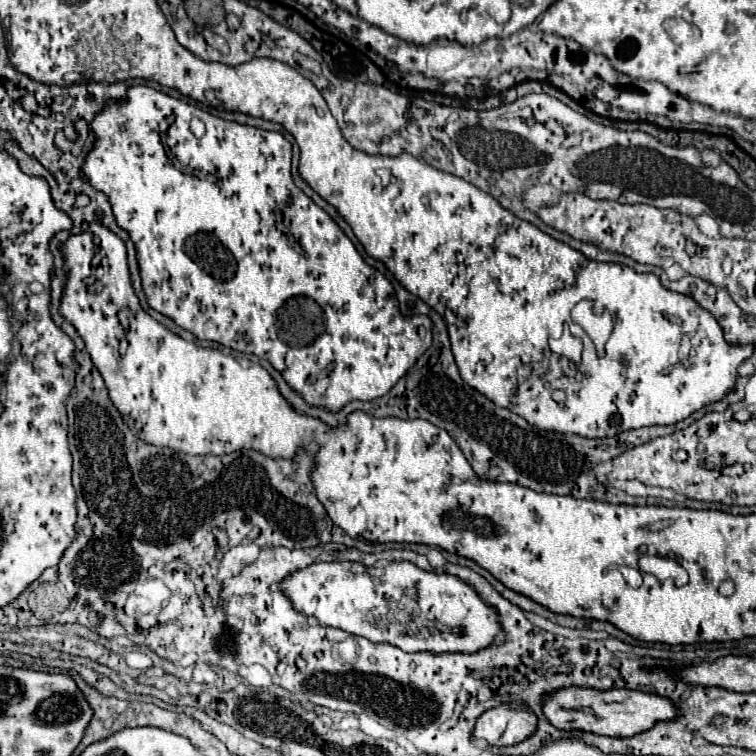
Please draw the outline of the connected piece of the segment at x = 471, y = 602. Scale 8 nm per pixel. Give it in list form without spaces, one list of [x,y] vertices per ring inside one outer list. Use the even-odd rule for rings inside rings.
[[[319,561],[289,573],[279,589],[295,611],[315,617],[323,627],[337,627],[373,643],[391,643],[409,653],[475,653],[491,645],[501,631],[495,611],[479,599],[475,589],[453,575],[429,573],[409,561],[371,567]]]

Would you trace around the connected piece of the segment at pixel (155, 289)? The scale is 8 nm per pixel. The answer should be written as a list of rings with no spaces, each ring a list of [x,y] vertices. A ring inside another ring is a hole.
[[[147,85],[131,87],[127,91],[127,101],[121,105],[107,103],[107,107],[93,119],[91,127],[97,135],[97,143],[85,159],[83,173],[95,189],[103,191],[109,197],[117,225],[123,227],[129,233],[131,241],[135,243],[139,271],[143,279],[143,291],[147,295],[149,305],[155,311],[173,319],[181,329],[193,333],[201,341],[203,339],[217,341],[235,351],[253,353],[261,359],[267,359],[283,375],[283,379],[297,393],[303,395],[303,399],[309,405],[321,405],[321,407],[327,407],[329,411],[337,411],[345,403],[355,401],[355,399],[371,401],[371,399],[383,397],[407,373],[407,369],[413,367],[417,357],[423,355],[423,351],[431,345],[431,319],[425,315],[403,317],[397,307],[393,285],[377,269],[369,267],[361,259],[355,245],[337,227],[337,223],[293,183],[291,143],[281,133],[261,131],[255,127],[247,127],[247,125],[239,125],[239,123],[213,117],[207,111],[201,111],[181,99],[173,99]],[[193,117],[199,117],[207,127],[207,133],[201,139],[197,139],[189,131],[189,121]],[[173,157],[179,163],[179,169],[173,165]]]

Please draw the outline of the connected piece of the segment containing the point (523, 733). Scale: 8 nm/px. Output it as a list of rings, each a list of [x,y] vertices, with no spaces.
[[[503,705],[487,709],[475,723],[471,731],[473,741],[485,741],[493,747],[507,747],[523,741],[535,729],[537,717],[525,711],[523,705]]]

